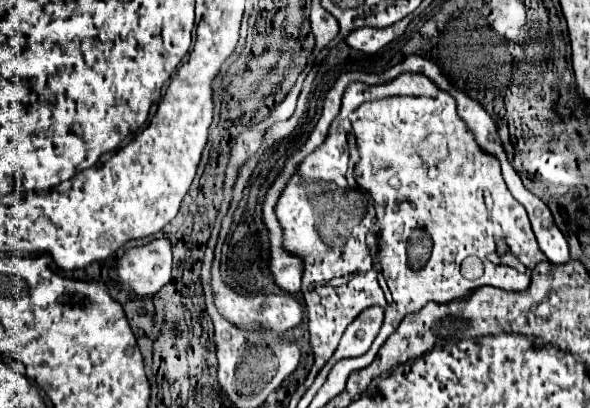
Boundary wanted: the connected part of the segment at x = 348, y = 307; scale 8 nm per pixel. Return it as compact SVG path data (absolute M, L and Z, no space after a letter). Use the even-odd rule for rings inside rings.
M414 72L398 74L394 80L378 86L352 82L343 94L340 112L331 124L326 140L312 154L308 154L304 162L296 168L296 172L280 192L274 212L284 234L282 248L288 254L298 256L304 266L302 296L308 316L310 346L314 352L314 366L310 368L310 384L314 382L320 368L334 354L346 326L362 310L370 306L386 308L386 298L374 272L374 258L370 254L370 248L366 246L368 234L377 234L385 244L384 248L379 250L378 266L392 294L392 302L388 304L384 316L390 318L390 322L394 322L394 318L402 322L406 314L418 312L428 302L446 304L452 300L460 300L468 294L468 290L474 292L480 286L526 290L534 266L546 260L546 256L538 250L538 242L530 228L526 210L512 198L510 190L504 184L498 158L480 148L474 134L468 130L466 122L458 116L454 98L438 90L434 84L430 84L430 80L424 74L414 74ZM349 116L352 122L351 133L356 138L360 154L360 160L356 168L352 168L352 174L348 174L348 162L350 162L348 134L340 126L340 121L349 119ZM498 238L502 238L512 250L512 254L526 266L524 272L518 272L516 268L504 264L496 266L486 258L488 254L498 252L496 244ZM468 256L478 256L484 262L484 274L478 280L464 280L464 276L460 274L460 264ZM340 276L348 276L348 282L340 286L318 286L318 284L328 284L330 280Z

